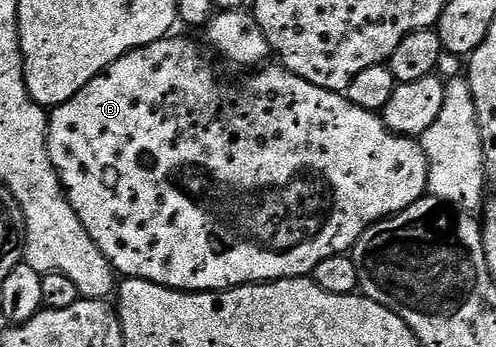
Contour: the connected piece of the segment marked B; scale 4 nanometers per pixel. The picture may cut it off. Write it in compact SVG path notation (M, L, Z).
M169 35L161 41L130 51L105 73L90 79L90 83L86 83L74 99L55 106L48 113L50 161L54 163L64 194L70 207L74 207L82 227L86 227L90 239L94 239L98 251L106 255L121 278L142 279L155 285L165 285L168 289L182 289L185 293L214 293L237 289L239 285L308 277L322 259L348 253L362 231L400 213L428 193L428 160L419 140L392 133L384 126L383 116L371 109L358 107L343 93L331 93L322 87L314 87L314 83L306 83L306 79L294 75L279 63L265 64L249 72L252 73L249 77L227 81L216 74L211 61L213 58L200 50L198 42L176 36Z

